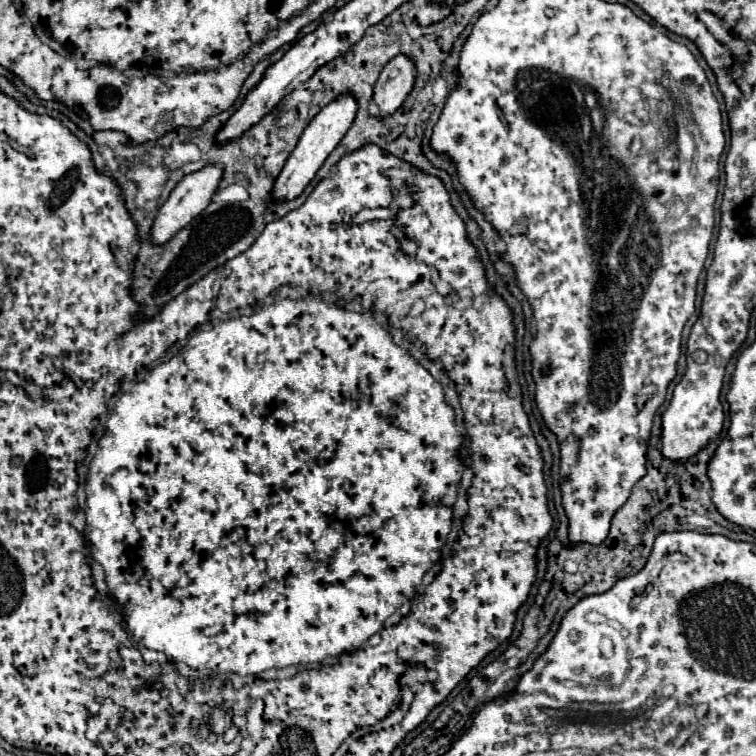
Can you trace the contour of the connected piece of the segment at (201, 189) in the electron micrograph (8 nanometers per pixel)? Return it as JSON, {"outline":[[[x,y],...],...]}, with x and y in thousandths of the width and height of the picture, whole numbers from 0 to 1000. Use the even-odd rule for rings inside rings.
{"outline":[[[272,218],[265,226],[251,229],[243,237],[238,237],[235,245],[228,250],[222,266],[212,274],[212,279],[209,279],[206,290],[204,290],[204,298],[201,298],[201,319],[209,319],[209,324],[220,321],[235,303],[246,300],[262,282],[267,282],[278,271],[280,258],[286,255],[286,250],[291,245],[294,231],[296,231],[296,226],[294,226],[291,218]]]}

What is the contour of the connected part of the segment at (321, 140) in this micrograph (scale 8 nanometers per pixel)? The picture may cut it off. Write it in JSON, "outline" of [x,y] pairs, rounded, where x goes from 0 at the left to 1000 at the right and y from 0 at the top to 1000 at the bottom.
{"outline":[[[452,123],[450,128],[444,128],[431,142],[423,144],[423,149],[402,171],[402,176],[399,176],[392,197],[381,208],[381,213],[378,213],[378,218],[376,218],[368,239],[362,242],[362,261],[368,261],[368,266],[370,263],[389,263],[389,261],[394,261],[402,253],[402,247],[413,239],[413,234],[426,221],[426,216],[431,213],[431,208],[444,197],[444,192],[450,189],[450,184],[463,171],[468,155],[471,155],[471,147],[474,147],[474,134],[471,134],[468,123]]]}

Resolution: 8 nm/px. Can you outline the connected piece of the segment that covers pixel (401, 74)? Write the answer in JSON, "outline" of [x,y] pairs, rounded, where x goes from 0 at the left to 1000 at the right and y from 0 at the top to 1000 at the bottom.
{"outline":[[[524,73],[516,78],[497,112],[495,112],[495,134],[503,144],[503,155],[519,152],[540,128],[550,107],[550,86],[540,73]]]}

